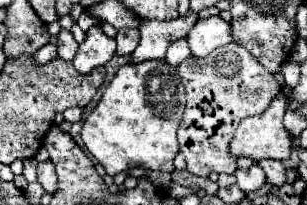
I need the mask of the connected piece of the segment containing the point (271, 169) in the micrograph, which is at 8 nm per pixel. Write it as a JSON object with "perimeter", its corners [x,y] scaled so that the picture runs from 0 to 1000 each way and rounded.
{"perimeter":[[[853,780],[853,790],[840,790],[840,810],[860,829],[873,898],[893,898],[893,907],[925,898],[932,820],[919,810],[919,790],[906,790],[906,780]]]}

